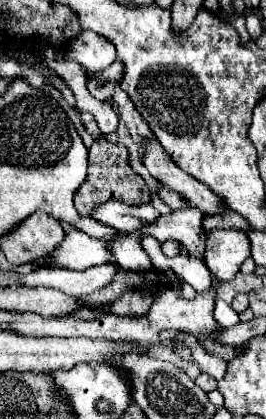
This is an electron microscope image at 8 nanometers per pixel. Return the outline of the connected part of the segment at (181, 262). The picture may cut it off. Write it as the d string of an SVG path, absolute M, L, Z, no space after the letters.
M144 237L142 245L146 253L152 257L154 267L160 269L172 269L176 275L180 275L184 281L188 281L198 293L204 293L210 289L210 271L204 265L204 259L192 257L192 255L178 255L174 259L168 259L160 251L160 243L154 237Z

